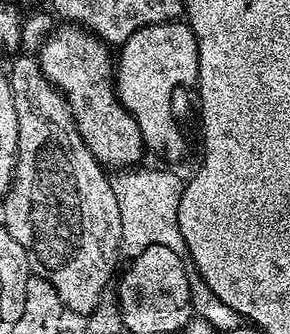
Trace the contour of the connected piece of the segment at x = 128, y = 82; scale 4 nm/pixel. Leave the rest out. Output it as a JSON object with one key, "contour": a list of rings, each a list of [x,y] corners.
{"contour":[[[186,21],[158,23],[137,29],[117,51],[117,70],[115,73],[115,90],[119,93],[119,102],[123,104],[143,133],[143,141],[148,152],[168,159],[168,164],[175,165],[187,151],[187,139],[175,120],[175,90],[178,87],[194,88],[199,81],[199,50],[197,37]]]}

